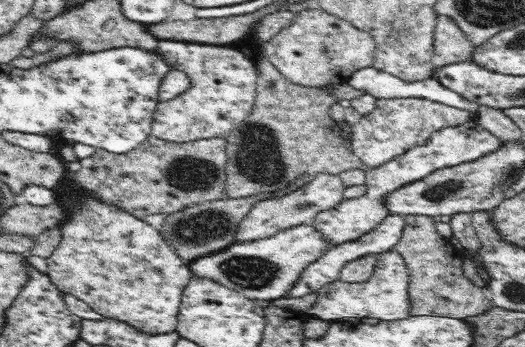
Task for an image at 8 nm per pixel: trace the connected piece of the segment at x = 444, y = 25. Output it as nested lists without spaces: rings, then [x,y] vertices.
[[[439,16],[433,34],[434,55],[431,63],[434,68],[469,60],[471,44],[461,27],[453,18]]]

